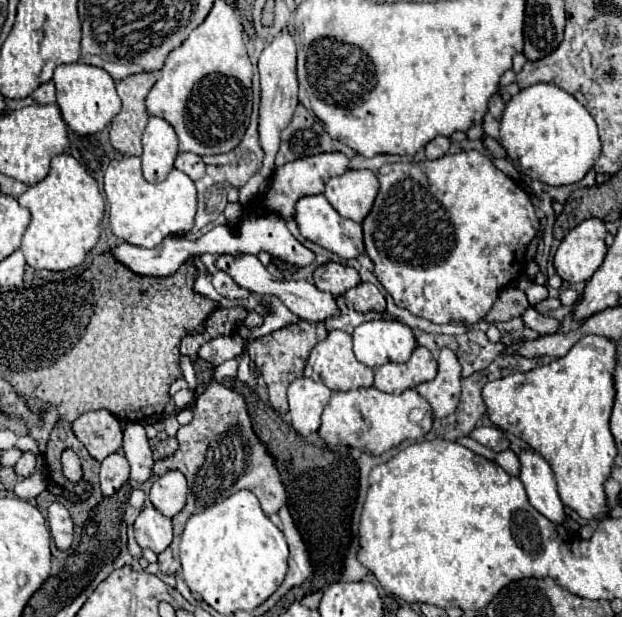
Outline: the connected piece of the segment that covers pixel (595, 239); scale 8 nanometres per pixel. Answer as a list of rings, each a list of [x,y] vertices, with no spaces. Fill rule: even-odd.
[[[599,218],[575,226],[557,248],[553,260],[557,274],[569,284],[587,282],[605,258],[605,234],[605,224]]]

